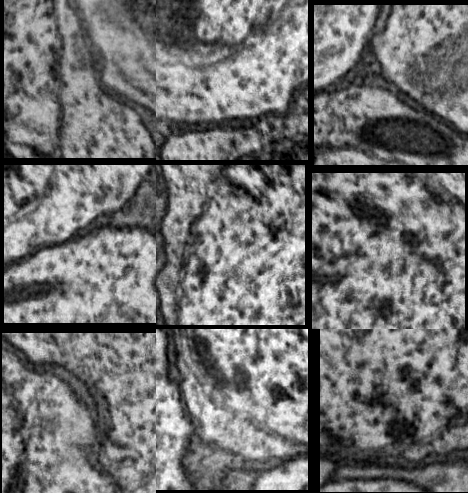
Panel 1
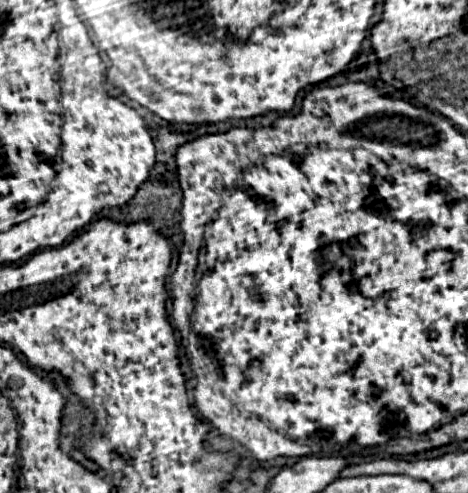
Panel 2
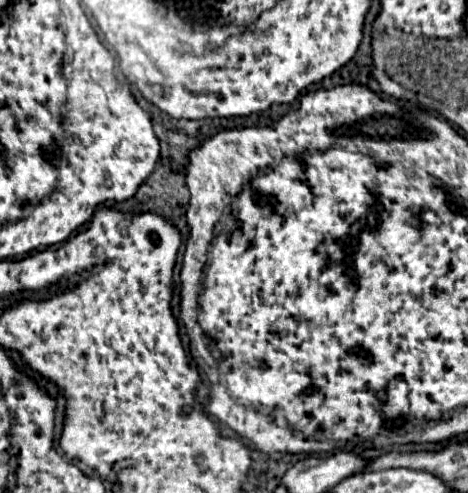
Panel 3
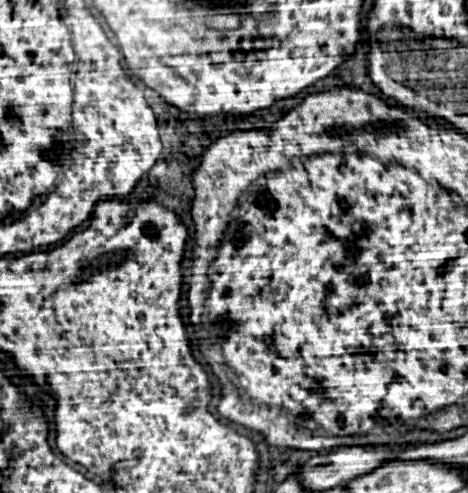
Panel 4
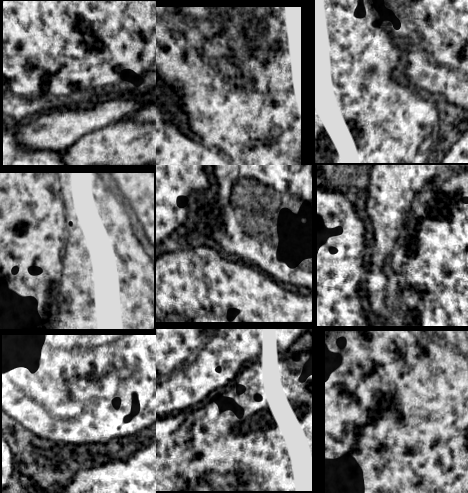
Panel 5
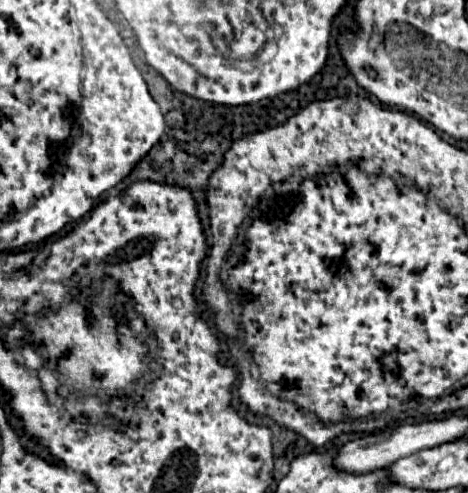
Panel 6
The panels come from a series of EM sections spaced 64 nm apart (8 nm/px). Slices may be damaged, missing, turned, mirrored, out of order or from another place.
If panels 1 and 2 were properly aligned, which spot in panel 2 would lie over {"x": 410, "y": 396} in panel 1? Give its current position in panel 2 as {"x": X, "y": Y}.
{"x": 403, "y": 398}

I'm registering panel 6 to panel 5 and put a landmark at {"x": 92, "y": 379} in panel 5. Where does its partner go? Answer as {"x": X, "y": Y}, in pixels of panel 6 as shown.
{"x": 236, "y": 46}

